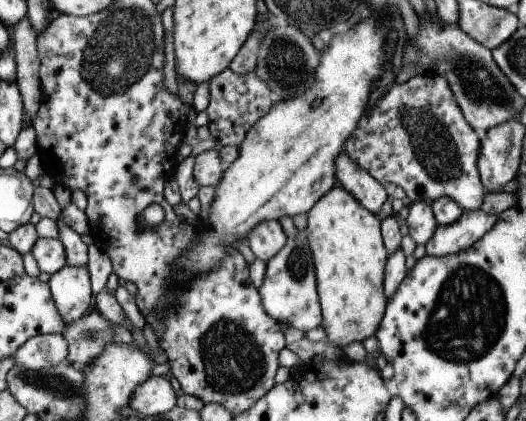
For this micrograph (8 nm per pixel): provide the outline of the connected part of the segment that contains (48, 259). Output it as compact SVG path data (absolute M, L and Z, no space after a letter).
M37 237L29 252L42 277L49 277L65 266L64 248L58 238Z

